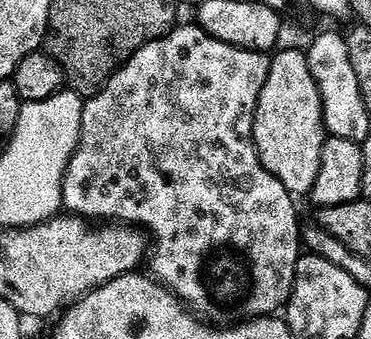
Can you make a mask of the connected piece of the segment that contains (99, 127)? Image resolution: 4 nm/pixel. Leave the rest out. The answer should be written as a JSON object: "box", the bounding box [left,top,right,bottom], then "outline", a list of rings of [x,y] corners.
{"box":[61,24,303,319],"outline":[[[196,24],[183,25],[174,27],[166,37],[149,41],[126,65],[117,70],[117,74],[101,92],[92,94],[85,101],[85,110],[81,116],[81,143],[73,152],[73,158],[65,172],[61,203],[74,217],[88,219],[93,223],[124,223],[147,231],[152,240],[153,237],[157,240],[157,246],[154,249],[152,246],[151,249],[152,276],[158,285],[172,289],[173,294],[185,302],[198,318],[209,319],[213,313],[213,301],[222,305],[227,312],[234,313],[237,319],[271,317],[280,314],[280,309],[282,312],[288,306],[293,295],[293,285],[297,282],[297,264],[303,256],[303,225],[297,222],[294,194],[289,193],[287,187],[283,187],[283,183],[279,183],[279,179],[267,171],[267,167],[263,167],[253,138],[259,95],[269,78],[271,61],[264,52],[223,43],[207,35],[207,31]]]}

